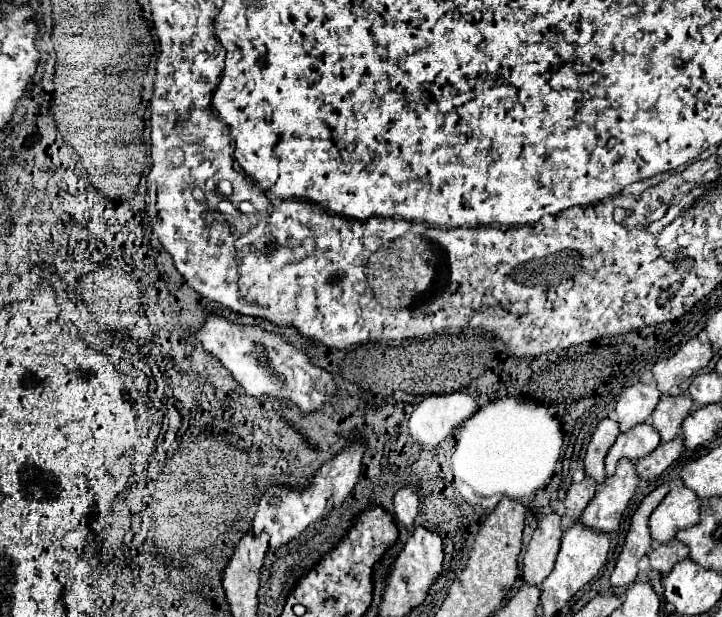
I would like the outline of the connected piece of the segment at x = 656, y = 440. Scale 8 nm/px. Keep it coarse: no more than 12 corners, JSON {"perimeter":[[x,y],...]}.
{"perimeter":[[650,424],[620,434],[606,454],[606,478],[618,460],[636,462],[660,444]]}

